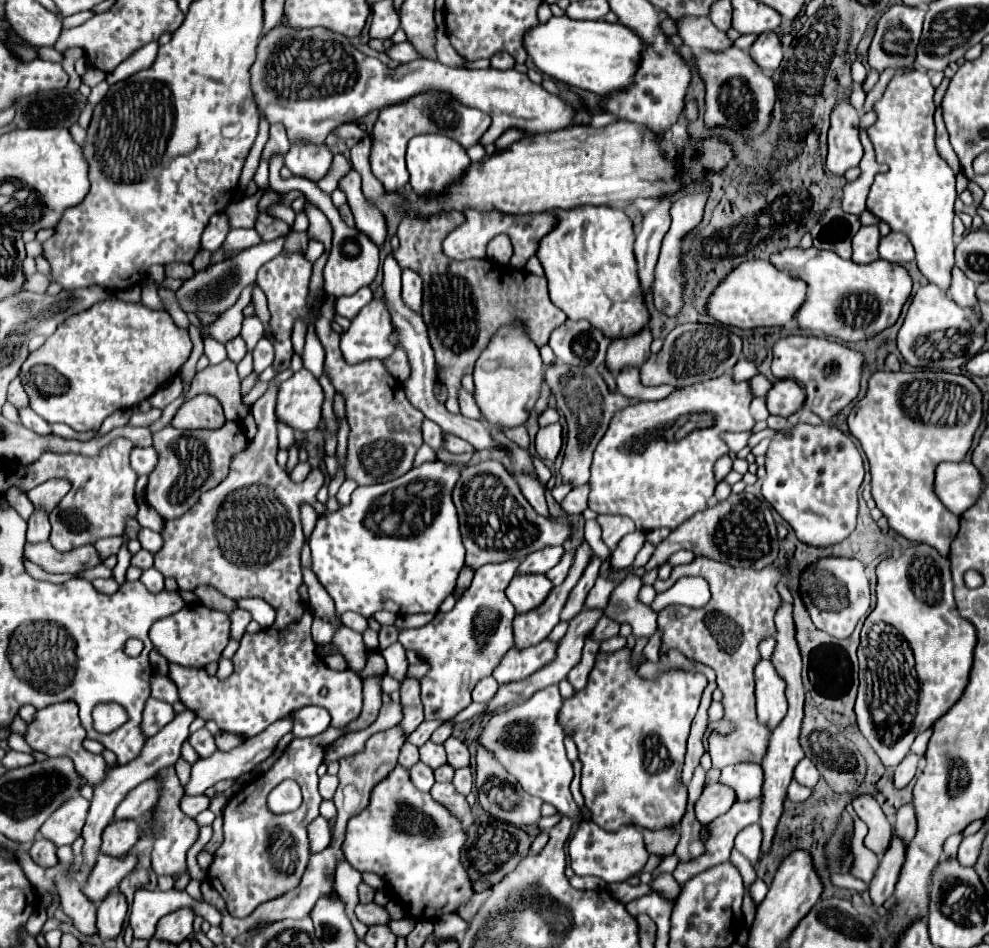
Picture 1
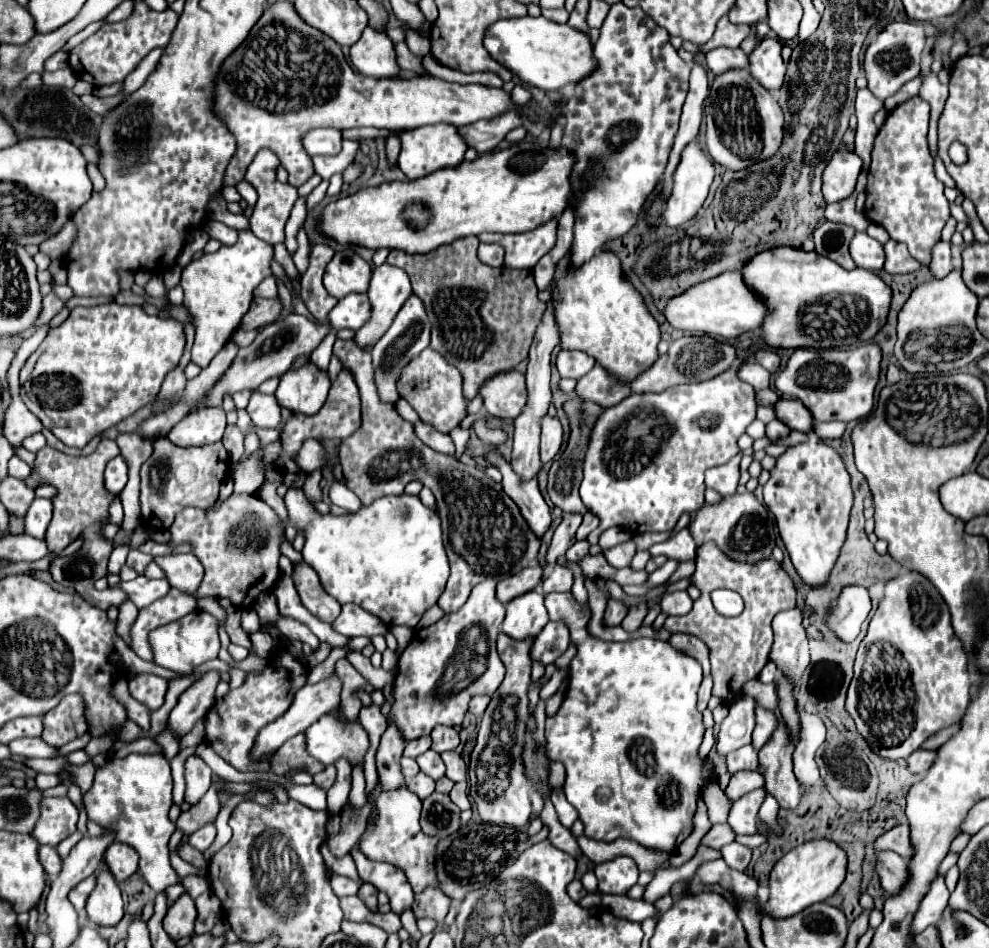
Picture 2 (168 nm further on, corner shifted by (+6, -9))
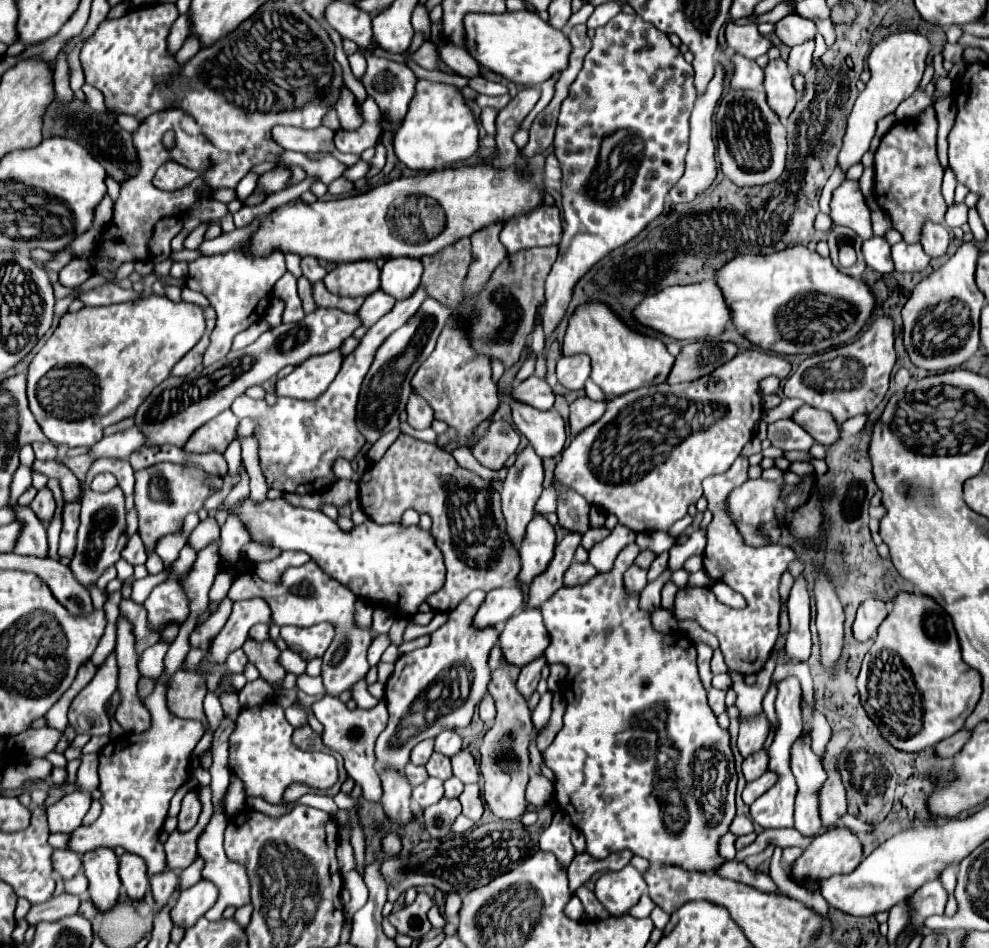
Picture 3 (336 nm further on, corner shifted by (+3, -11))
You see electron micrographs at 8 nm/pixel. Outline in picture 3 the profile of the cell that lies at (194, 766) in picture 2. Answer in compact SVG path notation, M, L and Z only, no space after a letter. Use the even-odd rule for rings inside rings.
M191 789L185 797L183 797L183 807L181 807L181 813L179 813L179 825L177 829L179 831L189 831L197 819L201 815L201 801L199 801L199 791L197 789Z

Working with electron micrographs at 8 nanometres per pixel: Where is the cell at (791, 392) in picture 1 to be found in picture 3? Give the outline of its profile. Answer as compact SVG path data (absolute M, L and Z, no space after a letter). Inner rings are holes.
M803 405L791 417L797 425L801 425L817 443L831 445L831 441L839 439L839 427L827 411L819 411L815 407Z

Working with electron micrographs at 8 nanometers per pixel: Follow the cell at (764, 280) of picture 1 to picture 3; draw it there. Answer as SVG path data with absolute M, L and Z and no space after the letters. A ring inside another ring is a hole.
M715 281L663 289L661 293L645 297L643 303L633 311L633 315L641 325L651 327L677 341L710 341L733 325L731 307L727 305L725 295Z

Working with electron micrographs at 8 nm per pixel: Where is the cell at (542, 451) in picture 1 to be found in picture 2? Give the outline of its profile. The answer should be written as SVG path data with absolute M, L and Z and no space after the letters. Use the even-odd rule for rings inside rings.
M548 413L544 415L544 419L540 419L540 427L542 427L542 435L540 435L540 459L542 459L542 463L548 463L548 461L554 459L554 455L562 447L564 429L560 425L560 419L558 417L550 417Z

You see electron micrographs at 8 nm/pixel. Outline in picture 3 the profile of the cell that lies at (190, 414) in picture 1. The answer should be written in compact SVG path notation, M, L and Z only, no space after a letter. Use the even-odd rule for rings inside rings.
M227 409L207 421L203 427L199 427L183 445L187 453L211 453L219 451L223 453L227 445L235 439L235 429L239 425L239 419Z

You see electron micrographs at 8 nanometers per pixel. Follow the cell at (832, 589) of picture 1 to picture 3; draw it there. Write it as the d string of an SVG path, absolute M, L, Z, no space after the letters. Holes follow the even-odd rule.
M865 599L859 605L855 621L853 621L853 637L857 641L867 641L869 637L875 635L883 617L887 617L885 603L879 599Z

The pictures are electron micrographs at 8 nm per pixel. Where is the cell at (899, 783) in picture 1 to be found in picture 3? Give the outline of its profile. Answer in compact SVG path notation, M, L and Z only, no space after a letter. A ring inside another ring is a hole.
M959 731L959 733L955 733L953 737L943 739L943 741L937 743L937 747L935 747L935 755L937 755L937 757L955 757L955 755L959 753L959 749L965 745L967 737L969 737L967 731Z

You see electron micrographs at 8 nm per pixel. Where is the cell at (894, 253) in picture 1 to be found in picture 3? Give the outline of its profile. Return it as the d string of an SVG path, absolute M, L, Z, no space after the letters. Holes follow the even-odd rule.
M897 243L891 247L891 257L895 263L895 271L905 273L905 271L923 271L931 257L927 257L921 249L921 245L907 245L907 243Z

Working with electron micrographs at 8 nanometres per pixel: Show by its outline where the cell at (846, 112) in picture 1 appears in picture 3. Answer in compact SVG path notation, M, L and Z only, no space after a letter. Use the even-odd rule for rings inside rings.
M845 179L831 197L831 219L835 225L843 225L861 235L871 237L871 211L865 205L865 197L859 189L859 181Z

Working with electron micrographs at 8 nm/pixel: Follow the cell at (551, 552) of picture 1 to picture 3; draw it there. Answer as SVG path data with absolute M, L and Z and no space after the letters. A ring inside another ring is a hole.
M501 587L487 593L473 623L475 627L499 627L525 605L525 593L521 587Z

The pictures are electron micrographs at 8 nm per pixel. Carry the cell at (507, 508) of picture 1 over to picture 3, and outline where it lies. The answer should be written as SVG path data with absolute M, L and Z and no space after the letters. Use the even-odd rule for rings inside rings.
M401 433L385 455L367 467L359 483L359 503L375 523L399 521L405 509L431 515L431 531L447 567L443 589L427 599L435 611L449 613L475 589L493 591L503 585L519 585L521 557L507 535L499 493L491 481L459 467L445 449Z

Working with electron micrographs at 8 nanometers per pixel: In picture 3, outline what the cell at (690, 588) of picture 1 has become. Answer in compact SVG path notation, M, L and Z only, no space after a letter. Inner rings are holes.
M713 583L711 585L711 591L715 593L715 597L723 603L723 605L727 605L727 607L733 607L733 609L743 609L747 603L745 603L745 599L743 599L743 595L739 595L737 591L733 591L729 585L725 585L725 583Z

